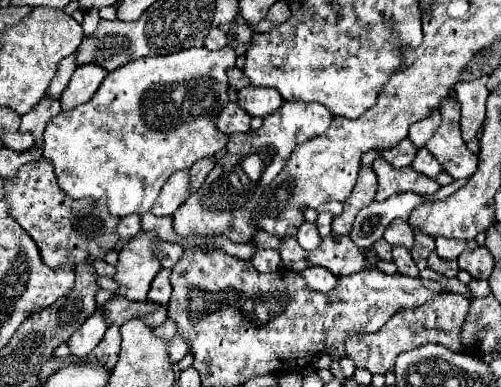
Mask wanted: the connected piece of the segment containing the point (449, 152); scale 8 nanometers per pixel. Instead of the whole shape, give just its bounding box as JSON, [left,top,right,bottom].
[425,99,477,179]

